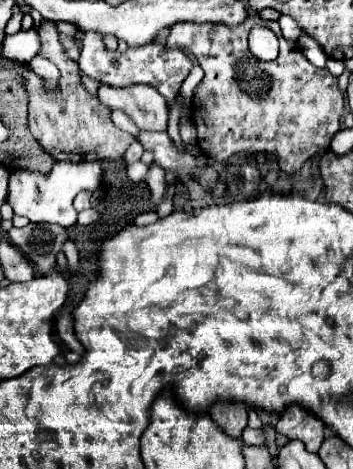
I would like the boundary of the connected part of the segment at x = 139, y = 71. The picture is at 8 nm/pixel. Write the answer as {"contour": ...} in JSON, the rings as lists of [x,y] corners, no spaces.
{"contour":[[[96,33],[84,35],[84,49],[78,59],[78,65],[80,65],[82,73],[86,73],[90,79],[94,79],[98,83],[108,83],[110,87],[128,87],[128,85],[136,85],[136,83],[152,85],[152,87],[156,87],[156,91],[160,91],[160,95],[164,95],[169,107],[178,95],[182,81],[186,79],[186,75],[192,69],[192,61],[188,59],[188,55],[184,51],[176,51],[176,49],[166,51],[160,43],[128,47],[124,53],[108,51],[102,43],[102,35],[96,35]]]}

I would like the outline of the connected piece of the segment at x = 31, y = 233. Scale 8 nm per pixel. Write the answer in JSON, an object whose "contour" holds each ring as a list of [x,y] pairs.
{"contour":[[[30,223],[22,229],[12,227],[8,231],[8,239],[16,245],[28,261],[32,261],[42,273],[54,271],[56,253],[68,239],[68,231],[60,225],[48,223]]]}

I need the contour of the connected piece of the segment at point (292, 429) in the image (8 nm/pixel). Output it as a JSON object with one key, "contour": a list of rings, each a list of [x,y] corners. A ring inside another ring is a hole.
{"contour":[[[290,405],[280,413],[276,431],[288,439],[300,439],[310,453],[316,453],[324,439],[324,427],[324,421],[318,419],[312,411],[300,405]]]}

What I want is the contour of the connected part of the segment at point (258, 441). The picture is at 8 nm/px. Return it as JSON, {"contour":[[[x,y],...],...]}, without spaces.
{"contour":[[[246,427],[242,431],[242,441],[244,441],[244,445],[264,445],[264,433],[262,433],[262,429]]]}

